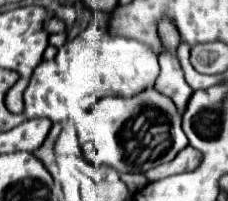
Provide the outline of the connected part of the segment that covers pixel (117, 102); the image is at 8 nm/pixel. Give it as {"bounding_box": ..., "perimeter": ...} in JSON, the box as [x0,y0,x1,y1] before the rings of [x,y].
{"bounding_box":[76,88,188,174],"perimeter":[[[146,88],[130,98],[100,98],[92,110],[76,122],[76,130],[84,158],[94,166],[112,166],[120,174],[146,172],[174,160],[174,156],[188,146],[188,138],[182,130],[182,114],[168,96],[154,88]]]}

